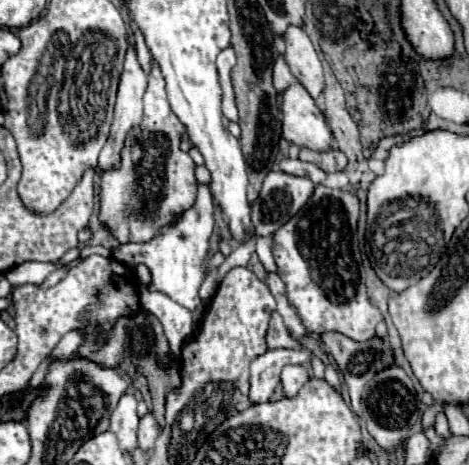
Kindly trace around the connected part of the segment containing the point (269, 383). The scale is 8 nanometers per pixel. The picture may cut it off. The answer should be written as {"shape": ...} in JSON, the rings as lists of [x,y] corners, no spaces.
{"shape":[[[273,349],[251,363],[251,403],[267,403],[281,383],[281,369],[289,363],[305,363],[311,353],[301,349]]]}

